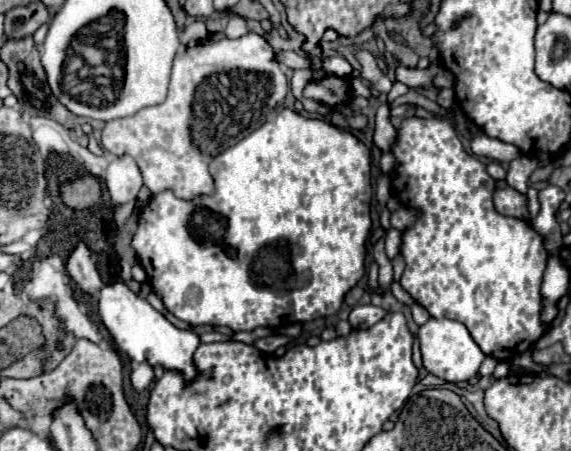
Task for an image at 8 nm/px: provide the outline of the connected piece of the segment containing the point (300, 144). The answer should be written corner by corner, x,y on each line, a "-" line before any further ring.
281,110
273,120
265,122
261,128
253,130
249,136
239,140
235,146
227,148
219,156
211,160
211,176
215,178
215,194
199,196
195,200
181,200
173,192
161,192
151,198
147,210
139,216
139,228
133,238
133,248
137,252
137,260
145,268
149,276
149,284
161,292
161,300
167,310
187,324
209,324
209,326
225,326
233,332
237,330
255,330
259,326
267,328
283,328
291,322
309,322
319,316
335,314
345,294
361,280
365,274
365,256
367,246
365,240
371,228
371,154
369,148
355,138
351,132
345,132
325,120
305,118
295,110

